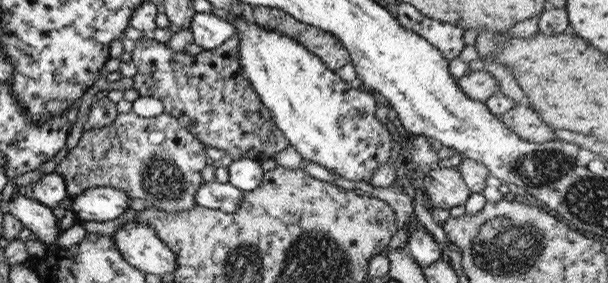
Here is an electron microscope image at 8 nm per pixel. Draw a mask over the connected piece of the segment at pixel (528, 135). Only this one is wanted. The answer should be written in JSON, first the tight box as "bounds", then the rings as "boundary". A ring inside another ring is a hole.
{"bounds":[497,102,555,143],"boundary":[[[526,102],[514,106],[497,117],[501,124],[505,124],[523,141],[544,143],[555,140],[552,129],[543,124],[541,118],[535,114],[535,110]]]}

